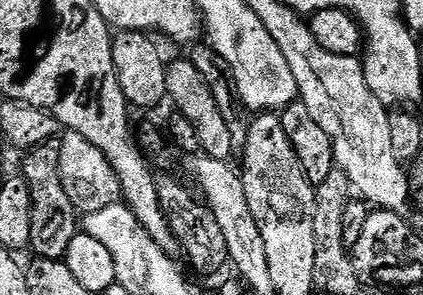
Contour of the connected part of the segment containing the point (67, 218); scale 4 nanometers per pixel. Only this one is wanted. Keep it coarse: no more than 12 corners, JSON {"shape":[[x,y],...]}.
{"shape":[[58,148],[25,152],[32,197],[29,250],[65,260],[80,233],[58,169]]}

